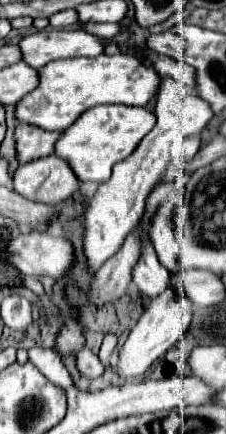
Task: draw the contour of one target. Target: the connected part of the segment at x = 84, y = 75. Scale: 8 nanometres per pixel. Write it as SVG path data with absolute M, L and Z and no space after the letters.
M128 51L94 59L62 59L48 63L40 69L40 87L30 91L16 107L16 119L22 123L38 125L48 131L64 131L78 119L86 109L102 103L138 105L146 107L156 95L160 85L160 75L152 65L146 65L144 57Z

